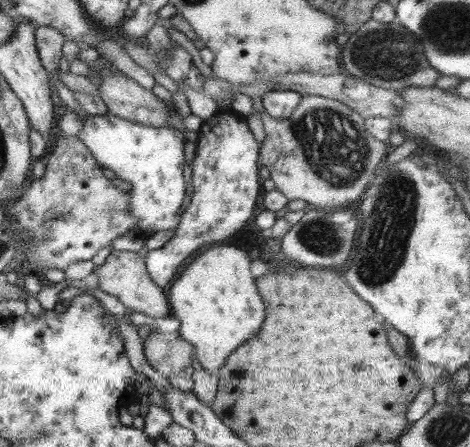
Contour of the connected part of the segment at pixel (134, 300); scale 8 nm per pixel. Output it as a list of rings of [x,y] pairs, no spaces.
[[[112,250],[101,266],[95,266],[91,274],[97,276],[97,285],[101,291],[114,296],[133,313],[143,313],[154,319],[166,318],[171,315],[168,296],[151,278],[146,270],[144,254],[133,251]]]

